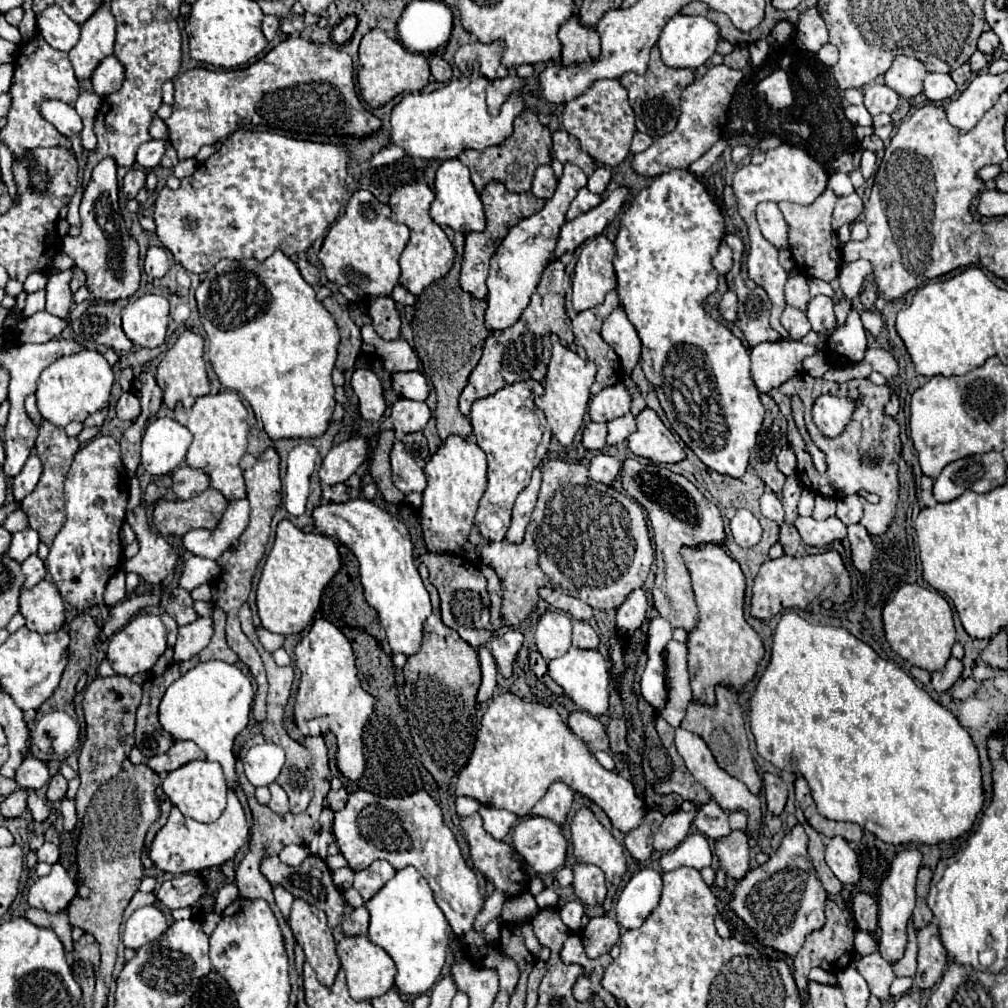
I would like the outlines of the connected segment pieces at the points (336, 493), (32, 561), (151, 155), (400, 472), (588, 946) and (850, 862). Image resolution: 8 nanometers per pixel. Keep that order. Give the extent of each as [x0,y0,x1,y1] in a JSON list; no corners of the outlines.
[[323,484,349,502],[23,554,45,588],[137,140,165,170],[391,440,427,492],[581,916,619,958],[825,836,859,884]]

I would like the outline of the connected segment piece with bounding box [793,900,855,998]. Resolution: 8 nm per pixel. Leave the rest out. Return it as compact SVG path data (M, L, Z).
M827 900L825 914L827 914L825 926L819 932L813 932L813 934L807 936L803 948L799 950L797 958L793 960L793 976L795 976L795 982L797 982L801 998L803 998L805 990L807 990L807 982L809 982L807 974L809 974L811 968L819 966L819 968L823 968L827 972L841 972L841 970L845 970L849 966L849 962L851 962L853 954L855 954L855 948L853 948L853 936L855 936L855 932L849 928L843 910L833 900Z

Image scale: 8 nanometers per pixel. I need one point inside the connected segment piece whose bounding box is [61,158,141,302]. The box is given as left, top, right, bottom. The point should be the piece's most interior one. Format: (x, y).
(106, 252)

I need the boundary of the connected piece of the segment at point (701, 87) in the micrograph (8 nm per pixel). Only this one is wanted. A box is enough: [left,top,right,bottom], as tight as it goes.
[631,64,745,176]

